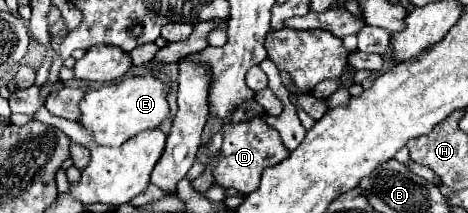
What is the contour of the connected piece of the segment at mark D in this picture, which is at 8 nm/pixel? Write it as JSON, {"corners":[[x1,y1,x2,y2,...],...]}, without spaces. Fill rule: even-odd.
{"corners":[[260,116,240,122,240,124,224,124,224,144,222,144,222,158,214,168,216,184,224,188,236,188,244,196,258,188,262,170,274,166,290,156,290,150,284,146,278,130,270,128]]}

